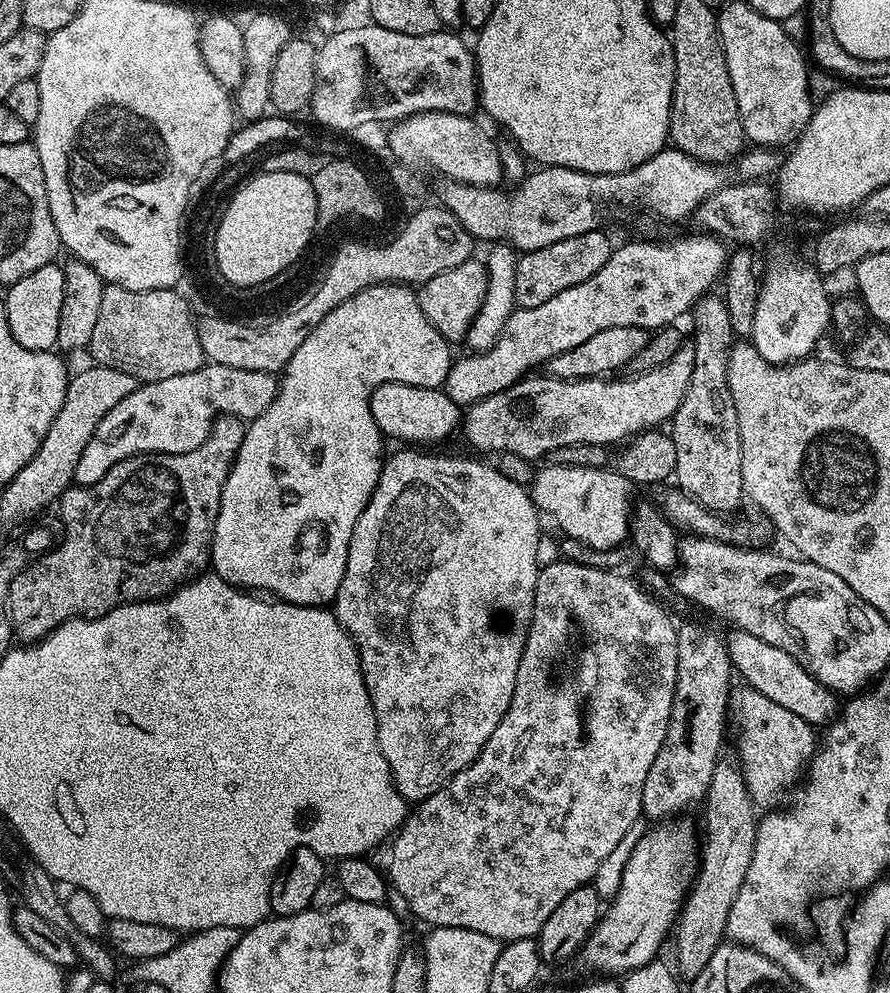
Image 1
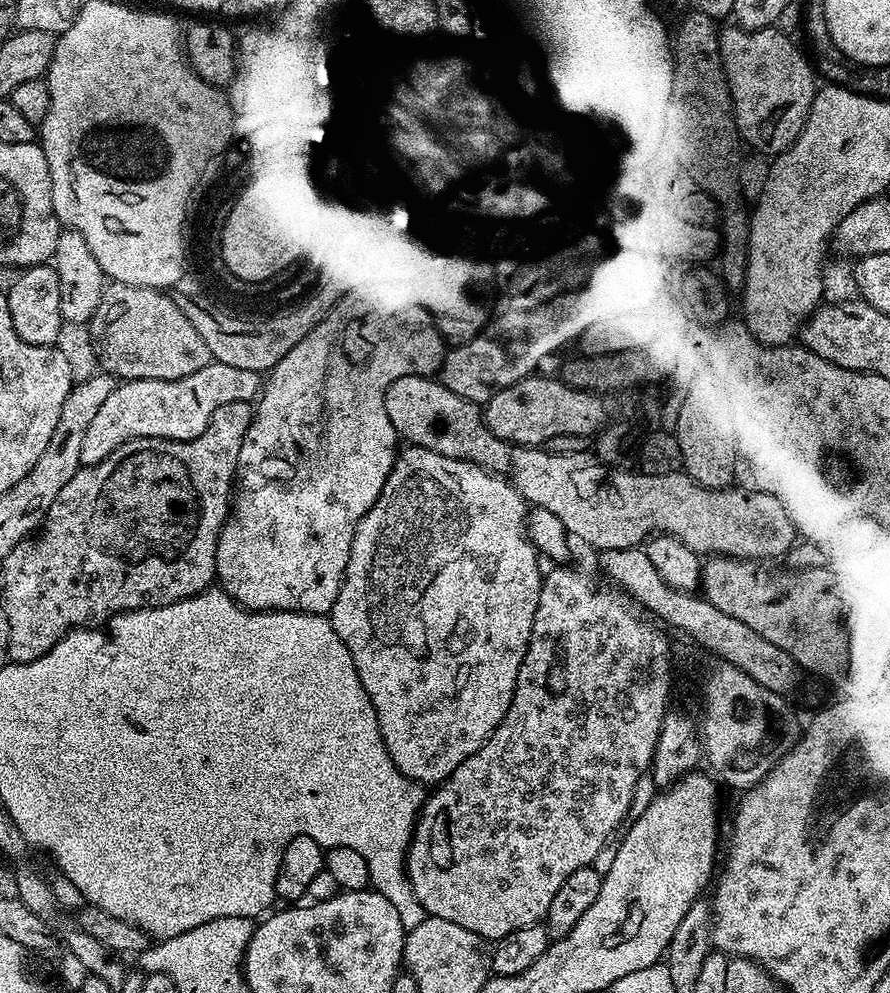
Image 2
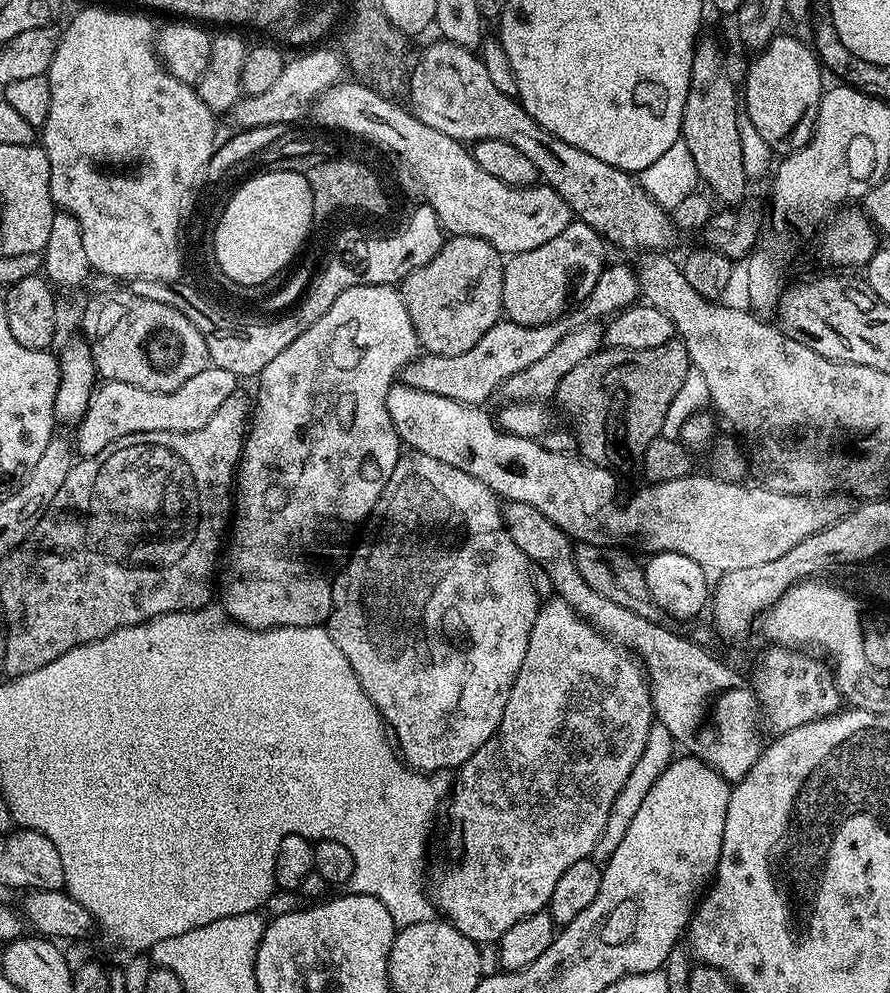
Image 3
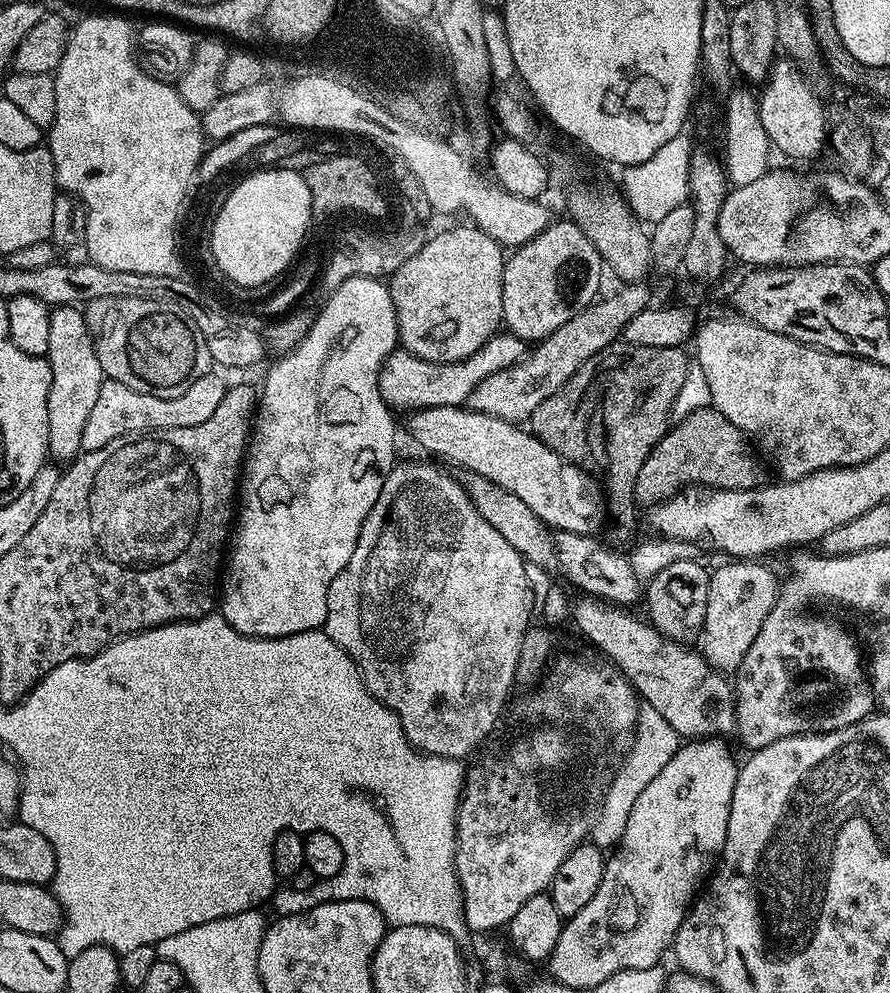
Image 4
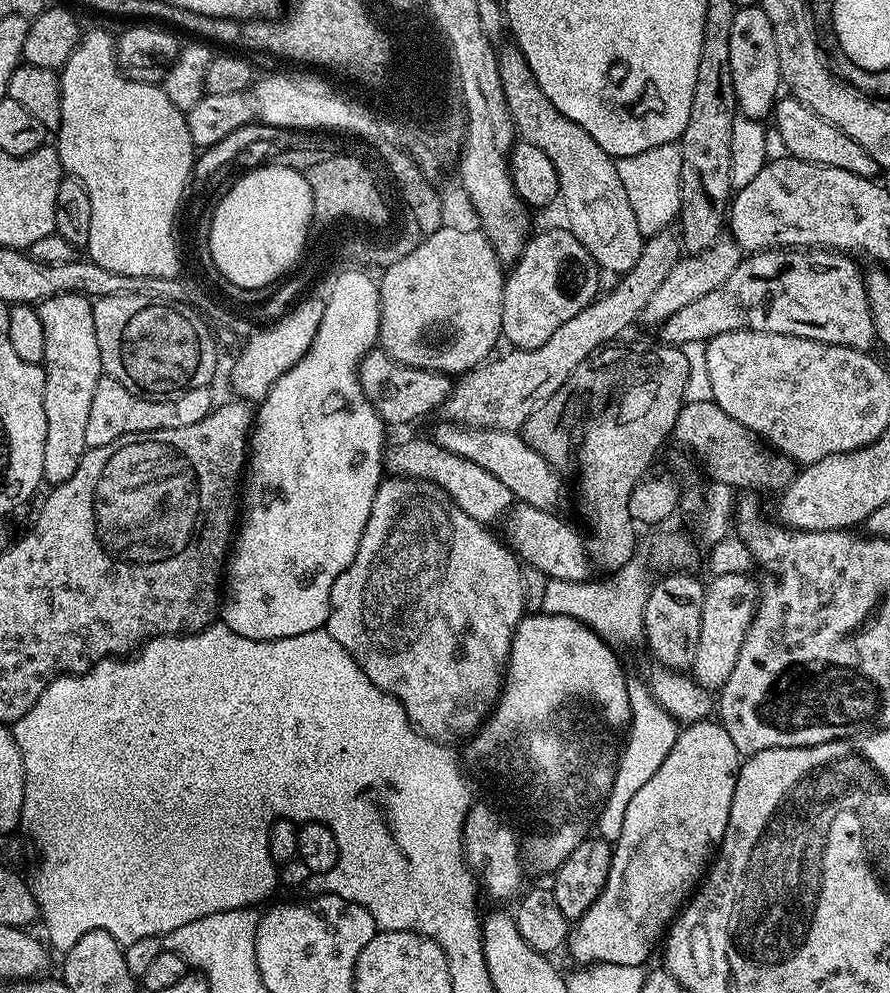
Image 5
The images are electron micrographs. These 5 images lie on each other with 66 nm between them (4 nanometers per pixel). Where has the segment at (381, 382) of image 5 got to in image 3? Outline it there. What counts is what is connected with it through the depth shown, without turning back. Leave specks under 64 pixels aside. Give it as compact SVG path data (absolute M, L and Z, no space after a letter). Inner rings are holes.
M502 318L470 350L463 354L434 356L431 354L417 355L416 359L404 367L402 382L414 390L426 390L426 394L440 394L442 398L454 398L454 402L463 404L483 405L492 395L499 393L507 380L514 378L520 370L534 366L568 333L569 321L561 318L549 324L538 326L522 326L514 321Z

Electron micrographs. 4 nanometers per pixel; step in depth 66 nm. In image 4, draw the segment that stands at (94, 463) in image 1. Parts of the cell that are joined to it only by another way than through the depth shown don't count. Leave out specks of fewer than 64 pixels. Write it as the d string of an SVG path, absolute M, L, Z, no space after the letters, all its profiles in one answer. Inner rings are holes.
M209 374L198 378L186 394L178 394L178 398L158 398L150 394L138 394L138 390L130 390L130 386L122 386L122 382L105 379L102 390L98 390L98 399L94 402L94 410L90 410L90 418L86 418L86 426L82 430L82 449L102 450L106 442L114 442L114 438L122 438L139 432L154 430L170 430L178 426L198 426L198 422L206 422L214 410L218 410L218 402L222 402L226 391L226 383L217 374Z

